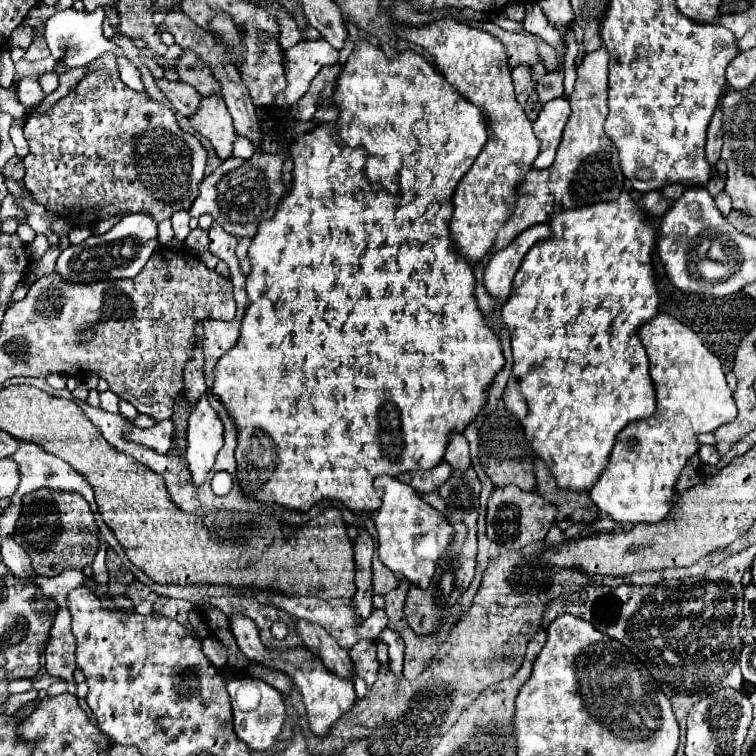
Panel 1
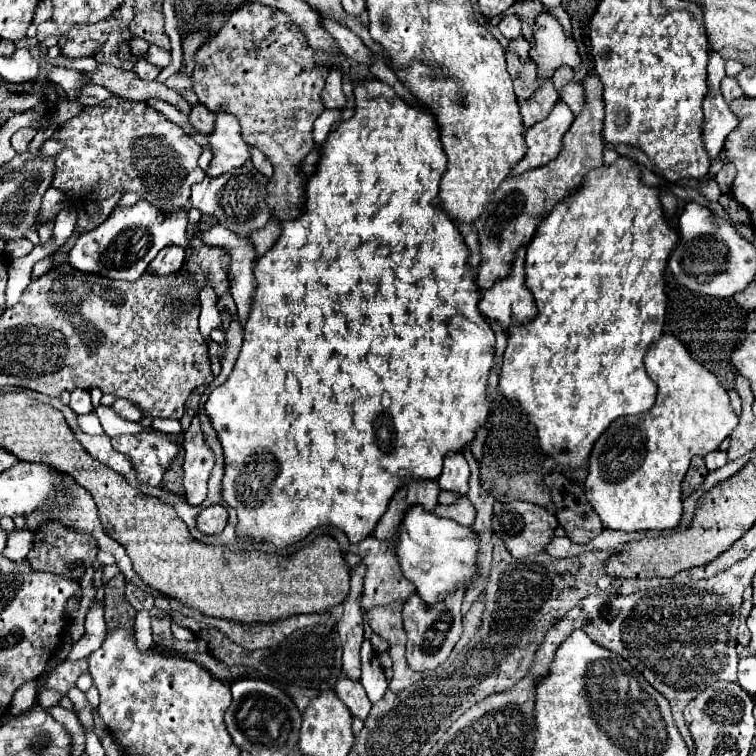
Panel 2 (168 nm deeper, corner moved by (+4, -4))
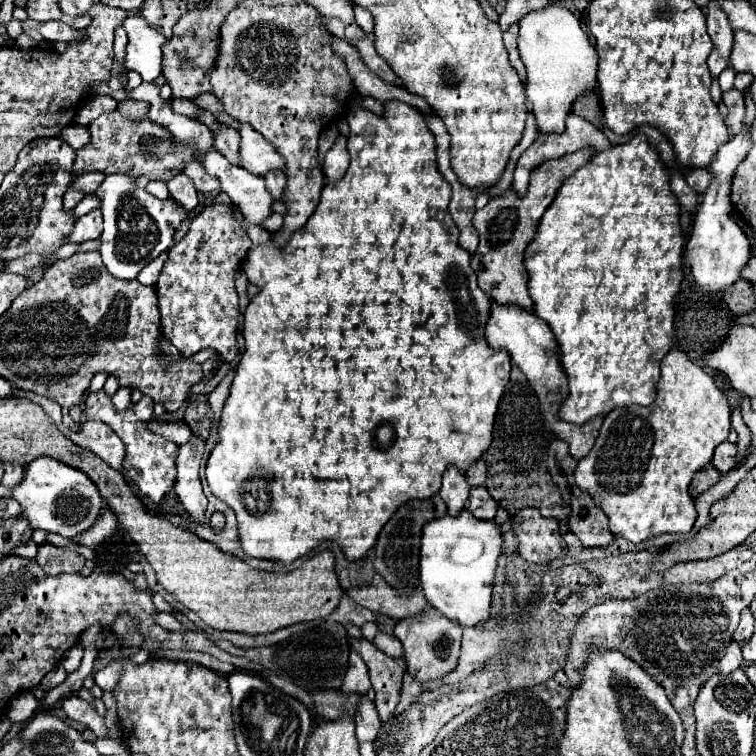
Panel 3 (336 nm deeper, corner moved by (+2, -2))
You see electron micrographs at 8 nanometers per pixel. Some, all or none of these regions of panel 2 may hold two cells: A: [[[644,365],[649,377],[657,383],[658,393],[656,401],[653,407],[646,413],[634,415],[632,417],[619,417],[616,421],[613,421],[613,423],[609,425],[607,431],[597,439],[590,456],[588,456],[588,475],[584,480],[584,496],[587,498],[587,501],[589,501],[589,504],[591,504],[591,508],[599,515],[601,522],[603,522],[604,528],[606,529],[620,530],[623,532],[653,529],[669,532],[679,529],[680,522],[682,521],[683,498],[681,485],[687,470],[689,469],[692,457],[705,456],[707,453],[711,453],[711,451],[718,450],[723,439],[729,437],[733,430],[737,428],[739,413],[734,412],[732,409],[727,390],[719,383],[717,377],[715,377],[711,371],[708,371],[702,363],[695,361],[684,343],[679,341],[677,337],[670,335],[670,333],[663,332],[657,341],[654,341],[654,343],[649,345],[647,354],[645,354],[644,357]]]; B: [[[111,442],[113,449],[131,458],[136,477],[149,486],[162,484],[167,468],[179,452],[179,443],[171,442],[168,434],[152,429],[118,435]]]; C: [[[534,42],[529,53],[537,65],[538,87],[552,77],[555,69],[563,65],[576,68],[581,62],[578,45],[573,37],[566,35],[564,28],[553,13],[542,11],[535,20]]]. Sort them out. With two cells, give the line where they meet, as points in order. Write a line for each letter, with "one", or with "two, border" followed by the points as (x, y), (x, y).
A: one
B: one
C: one

